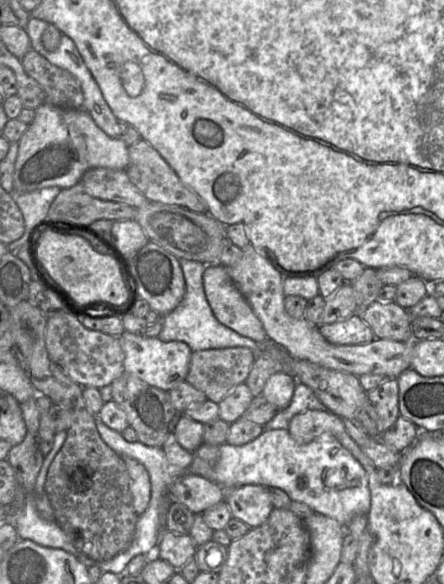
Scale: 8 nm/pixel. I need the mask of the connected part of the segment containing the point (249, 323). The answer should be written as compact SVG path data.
M219 263L206 265L203 286L206 299L220 323L259 345L270 341L261 321L233 283L225 266Z

